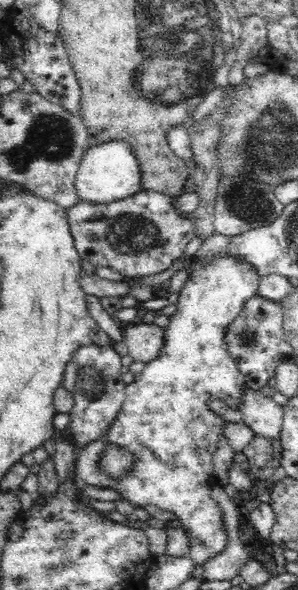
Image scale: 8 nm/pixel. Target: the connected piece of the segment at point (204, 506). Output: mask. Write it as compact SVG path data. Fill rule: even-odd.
M222 255L221 257L214 257L205 263L194 262L195 267L192 269L192 274L189 275L187 282L185 282L183 288L181 289L178 296L178 303L176 304L177 309L170 316L169 325L166 326L165 329L165 342L163 342L163 348L161 348L161 352L159 352L159 356L155 358L155 360L151 360L148 362L144 369L135 374L134 381L128 385L126 385L126 399L123 401L123 406L119 411L118 417L110 424L107 432L102 436L101 439L97 439L96 441L90 442L86 447L79 449L77 447L77 443L75 443L75 437L73 437L69 432L59 434L57 439L64 439L67 442L70 442L74 445L74 454L76 455L76 459L74 459L74 473L78 479L84 480L87 485L102 487L105 489L111 489L117 491L121 498L125 498L125 500L130 501L131 503L138 504L139 507L147 506L147 504L153 504L153 506L157 506L157 508L161 508L161 510L168 510L169 512L173 512L176 519L181 522L182 526L184 526L185 535L189 537L189 556L193 559L195 564L205 564L210 558L213 558L216 554L219 554L227 544L226 538L226 526L223 524L222 519L222 510L219 506L219 503L215 501L211 497L211 490L213 486L217 483L214 475L213 475L213 453L217 450L217 441L219 440L217 436L221 432L223 432L223 419L219 415L216 415L209 409L209 401L212 398L219 398L223 401L229 408L238 411L238 408L241 404L241 397L244 393L244 388L246 386L246 376L239 372L237 368L237 364L231 359L230 353L228 352L227 344L225 343L225 330L228 324L231 324L235 317L241 312L243 305L249 298L255 297L257 294L259 282L261 277L257 275L255 269L252 266L247 265L247 261L241 261L239 257L235 257L235 255ZM104 443L115 443L123 448L127 448L127 450L133 453L133 468L123 476L123 478L110 478L110 476L106 476L103 474L98 467L99 459L101 458ZM172 462L176 465L174 469L169 469L167 464Z

